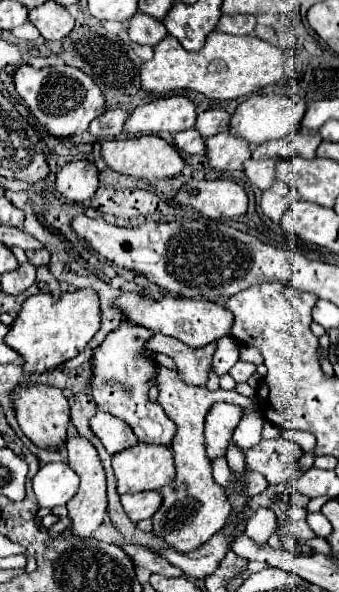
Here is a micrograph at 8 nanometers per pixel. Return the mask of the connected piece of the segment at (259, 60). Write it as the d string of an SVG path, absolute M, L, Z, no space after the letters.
M211 31L207 35L205 47L197 53L189 53L181 47L181 43L167 35L161 43L155 45L155 55L151 61L141 67L141 85L149 93L171 93L177 89L191 89L203 93L209 99L239 99L251 95L271 83L277 83L285 75L287 55L255 37L235 37L221 31Z

